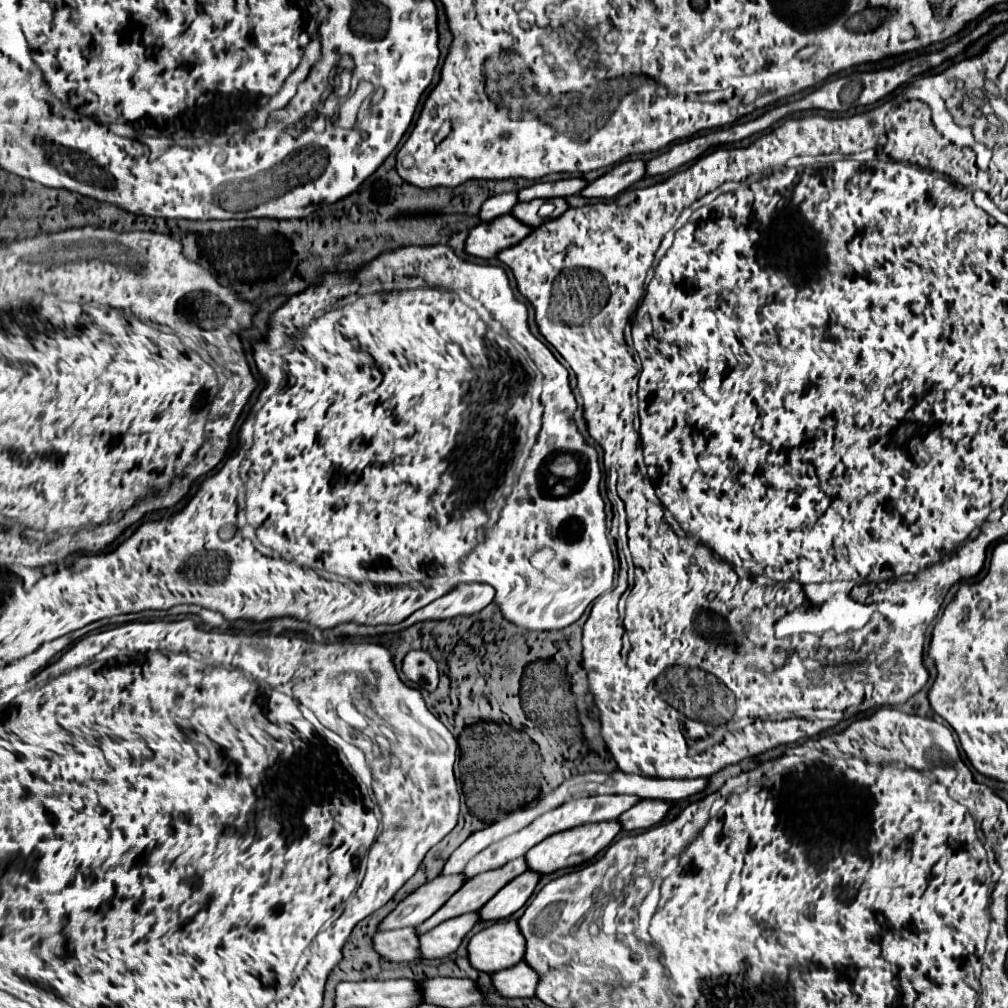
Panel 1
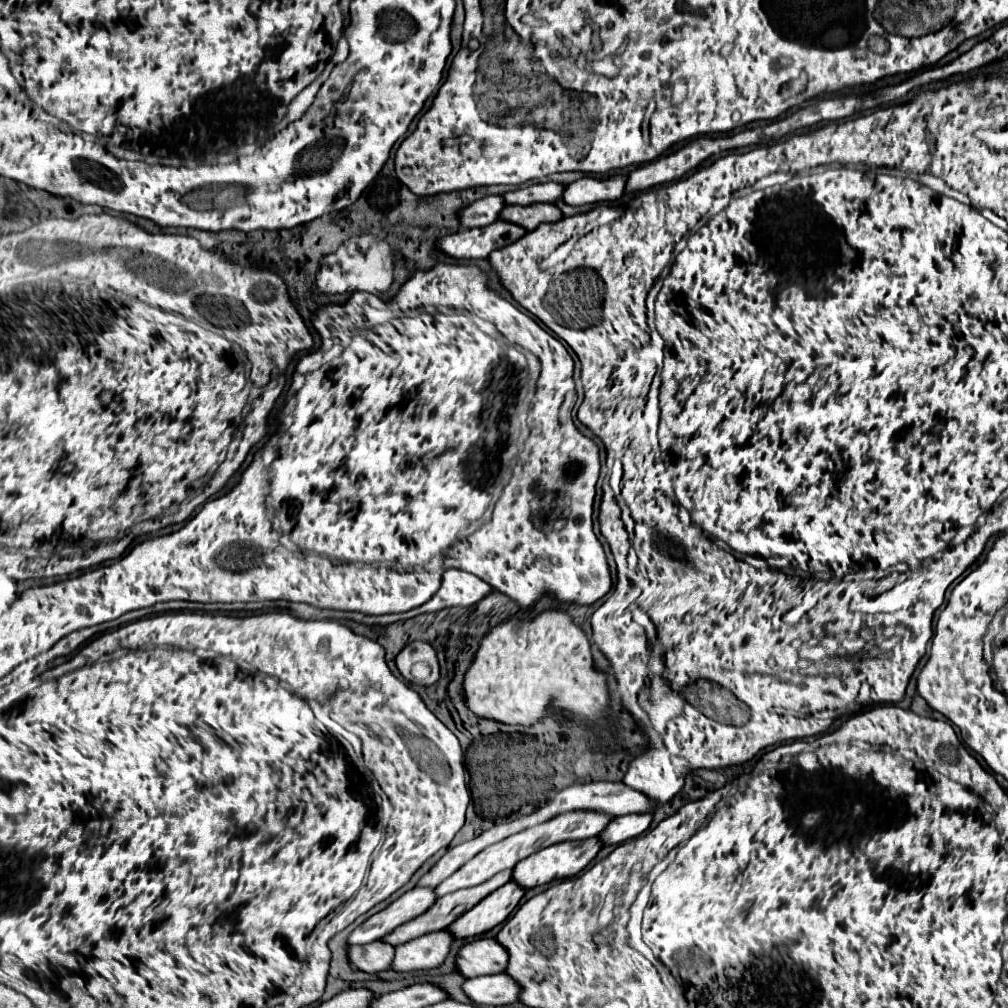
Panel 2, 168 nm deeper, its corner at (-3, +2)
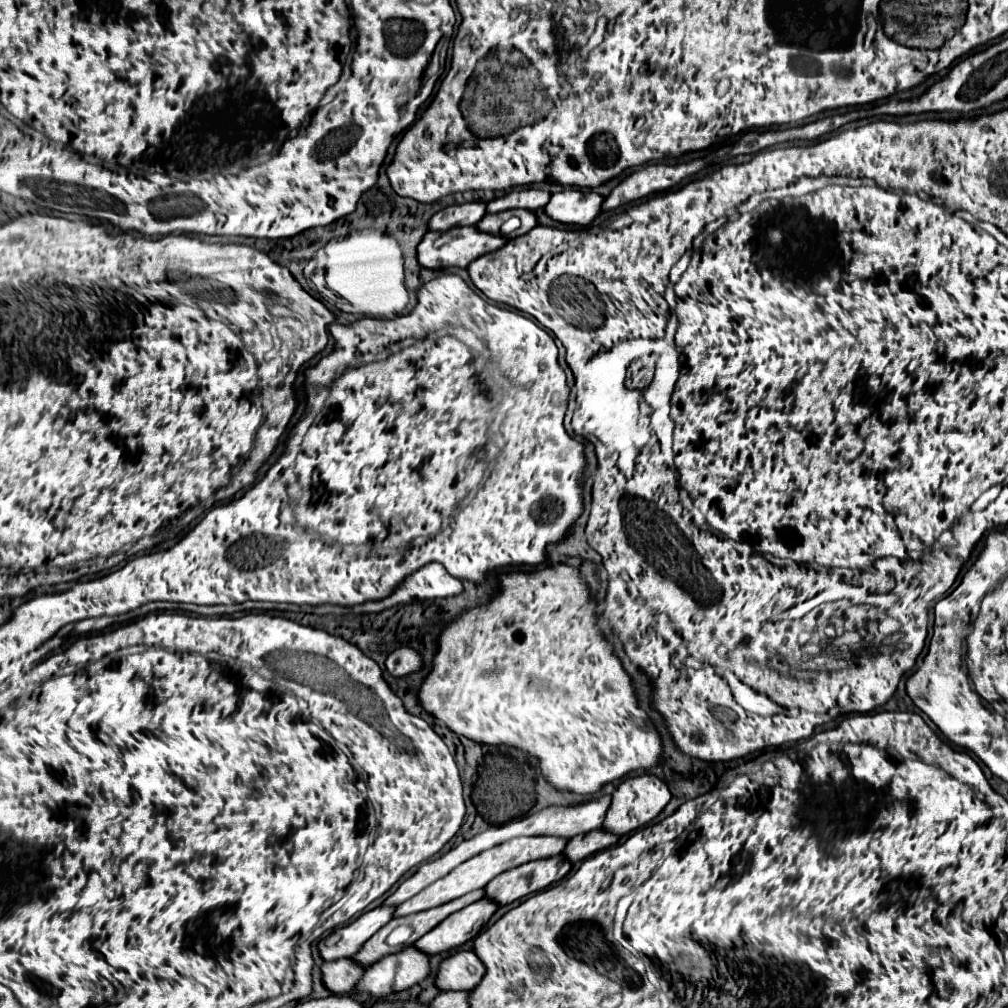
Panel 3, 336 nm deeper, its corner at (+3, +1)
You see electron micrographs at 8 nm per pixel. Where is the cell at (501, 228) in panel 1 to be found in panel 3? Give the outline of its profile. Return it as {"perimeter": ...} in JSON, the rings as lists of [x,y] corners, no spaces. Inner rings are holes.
{"perimeter":[[[454,227],[446,233],[440,231],[428,231],[420,245],[418,245],[418,263],[426,269],[446,269],[446,267],[462,267],[466,269],[474,259],[500,249],[506,243],[506,237],[502,235],[488,235],[478,231],[476,227]]]}

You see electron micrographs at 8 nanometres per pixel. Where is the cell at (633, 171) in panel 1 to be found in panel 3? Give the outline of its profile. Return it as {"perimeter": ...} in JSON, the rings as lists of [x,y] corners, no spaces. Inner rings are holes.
{"perimeter":[[[564,189],[562,193],[554,193],[550,197],[550,203],[544,207],[544,211],[550,219],[558,223],[588,227],[600,213],[602,201],[604,197],[594,191],[582,193],[574,189]]]}

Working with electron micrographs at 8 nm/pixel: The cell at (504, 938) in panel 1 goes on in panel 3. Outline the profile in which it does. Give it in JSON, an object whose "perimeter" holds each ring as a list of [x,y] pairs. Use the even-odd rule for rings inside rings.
{"perimeter":[[[458,951],[440,963],[434,983],[440,991],[472,991],[484,973],[486,969],[476,953]]]}

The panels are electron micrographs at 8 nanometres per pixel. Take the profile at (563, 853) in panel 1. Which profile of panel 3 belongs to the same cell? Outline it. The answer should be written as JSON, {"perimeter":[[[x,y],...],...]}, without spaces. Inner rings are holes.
{"perimeter":[[[564,855],[548,857],[540,861],[530,861],[518,869],[510,869],[484,887],[484,897],[498,905],[508,905],[516,899],[532,895],[562,881],[570,871],[570,861]]]}

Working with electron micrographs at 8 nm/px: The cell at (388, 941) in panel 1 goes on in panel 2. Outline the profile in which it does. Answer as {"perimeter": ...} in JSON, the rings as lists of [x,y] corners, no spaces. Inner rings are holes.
{"perimeter":[[[374,940],[364,946],[350,946],[348,948],[350,964],[358,970],[372,972],[372,974],[390,968],[394,952],[396,952],[396,948],[392,948],[392,944],[384,944],[382,940]]]}

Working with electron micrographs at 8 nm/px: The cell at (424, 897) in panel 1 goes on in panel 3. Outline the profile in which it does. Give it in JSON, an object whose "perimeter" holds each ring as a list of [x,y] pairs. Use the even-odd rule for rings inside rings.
{"perimeter":[[[376,907],[372,911],[362,913],[358,919],[354,919],[350,925],[344,925],[336,929],[340,935],[340,941],[334,947],[326,947],[324,941],[318,943],[320,957],[324,961],[336,961],[336,959],[350,959],[358,949],[380,929],[384,927],[394,915],[394,907]]]}

